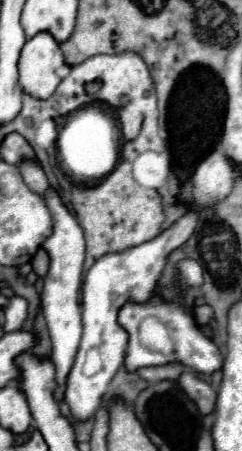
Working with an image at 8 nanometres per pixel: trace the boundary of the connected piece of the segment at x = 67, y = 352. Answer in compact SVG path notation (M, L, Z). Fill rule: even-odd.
M50 188L46 204L48 204L48 210L52 214L54 234L42 246L50 254L50 272L44 278L44 290L42 290L42 314L44 314L48 334L50 334L50 340L52 340L52 364L56 368L54 398L60 402L64 398L66 378L68 378L70 368L74 364L76 350L78 350L78 340L80 340L80 334L82 334L82 326L80 326L80 322L76 322L76 306L80 306L78 304L78 292L80 292L80 284L82 284L84 236L82 236L82 228L80 228L78 220L62 204L56 190Z

